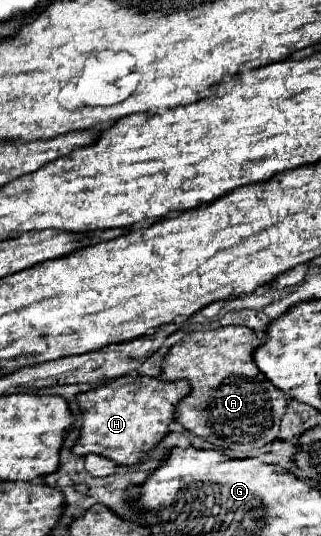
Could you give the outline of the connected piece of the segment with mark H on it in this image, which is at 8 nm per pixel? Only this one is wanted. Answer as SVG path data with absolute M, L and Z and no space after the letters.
M121 376L99 388L79 394L77 402L83 414L83 428L73 452L77 456L99 454L123 466L143 462L147 452L153 450L171 432L169 424L173 422L175 408L189 392L191 388L185 380L163 382L159 378L147 376Z

